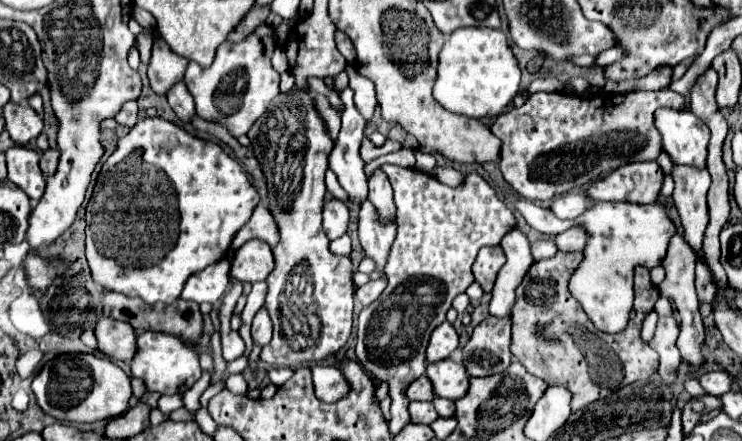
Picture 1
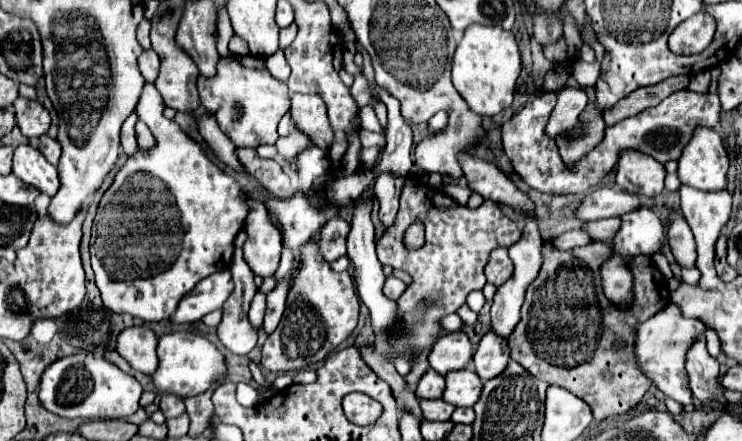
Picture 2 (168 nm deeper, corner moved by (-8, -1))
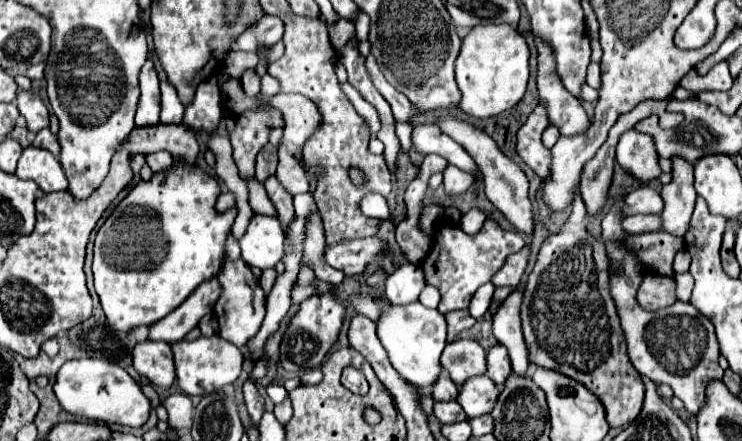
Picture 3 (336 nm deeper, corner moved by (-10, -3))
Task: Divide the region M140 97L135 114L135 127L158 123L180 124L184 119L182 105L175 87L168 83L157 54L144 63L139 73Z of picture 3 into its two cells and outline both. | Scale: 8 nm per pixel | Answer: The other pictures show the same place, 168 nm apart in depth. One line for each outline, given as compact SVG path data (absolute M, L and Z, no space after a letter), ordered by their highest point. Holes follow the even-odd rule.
M152 53L151 59L154 62L158 78L161 81L160 122L165 124L180 124L184 119L185 105L182 105L175 87L168 83L165 73L162 72L157 54Z
M152 59L144 63L139 73L140 97L135 114L135 127L149 127L160 122L161 81Z

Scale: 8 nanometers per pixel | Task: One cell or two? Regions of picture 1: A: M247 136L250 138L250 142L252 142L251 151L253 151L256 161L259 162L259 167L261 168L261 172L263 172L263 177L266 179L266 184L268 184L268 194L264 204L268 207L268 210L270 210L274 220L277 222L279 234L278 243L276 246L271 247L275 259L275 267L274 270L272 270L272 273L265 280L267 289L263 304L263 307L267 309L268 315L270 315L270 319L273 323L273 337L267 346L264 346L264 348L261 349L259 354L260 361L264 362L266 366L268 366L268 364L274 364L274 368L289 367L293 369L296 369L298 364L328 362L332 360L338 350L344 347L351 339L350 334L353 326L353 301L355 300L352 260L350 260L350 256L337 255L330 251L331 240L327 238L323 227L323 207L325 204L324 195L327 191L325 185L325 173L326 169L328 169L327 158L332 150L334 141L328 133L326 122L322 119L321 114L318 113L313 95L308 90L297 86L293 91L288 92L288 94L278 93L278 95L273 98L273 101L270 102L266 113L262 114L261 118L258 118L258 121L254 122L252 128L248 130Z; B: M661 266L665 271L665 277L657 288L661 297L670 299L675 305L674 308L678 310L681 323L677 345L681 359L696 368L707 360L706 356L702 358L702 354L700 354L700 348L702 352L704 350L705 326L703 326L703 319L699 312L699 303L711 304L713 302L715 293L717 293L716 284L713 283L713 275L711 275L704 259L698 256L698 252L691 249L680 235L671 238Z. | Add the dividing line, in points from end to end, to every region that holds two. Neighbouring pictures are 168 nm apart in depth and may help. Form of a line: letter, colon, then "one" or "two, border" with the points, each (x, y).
A: one
B: two, border (698, 256), (694, 267), (694, 289), (698, 303)

